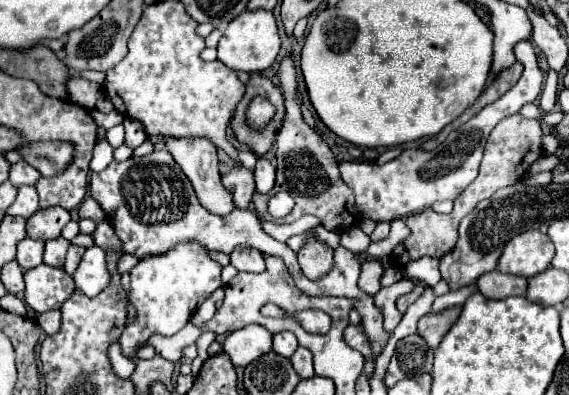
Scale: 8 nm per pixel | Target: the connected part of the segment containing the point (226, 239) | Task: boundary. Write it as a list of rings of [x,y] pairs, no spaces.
[[[165,149],[153,151],[145,157],[127,159],[123,163],[111,161],[107,169],[91,175],[91,195],[105,209],[109,221],[113,223],[117,237],[123,243],[125,253],[131,253],[141,259],[145,255],[161,255],[165,251],[171,251],[177,243],[187,243],[187,241],[197,241],[209,251],[223,251],[223,253],[231,253],[233,247],[237,247],[237,245],[255,247],[255,249],[263,251],[265,255],[281,257],[291,273],[291,277],[295,279],[295,285],[301,291],[305,291],[307,295],[331,295],[331,297],[343,295],[343,297],[357,299],[355,309],[363,315],[361,327],[369,335],[375,355],[379,355],[381,349],[385,347],[389,335],[383,331],[383,315],[373,305],[373,299],[357,287],[361,263],[357,259],[353,259],[351,251],[339,247],[335,251],[333,271],[317,281],[309,281],[303,275],[303,271],[299,269],[297,255],[285,243],[279,243],[273,237],[269,237],[261,229],[261,221],[257,219],[255,213],[241,211],[241,209],[233,209],[225,217],[209,213],[197,201],[189,179],[181,171],[181,167],[173,161],[169,151],[165,151]]]

